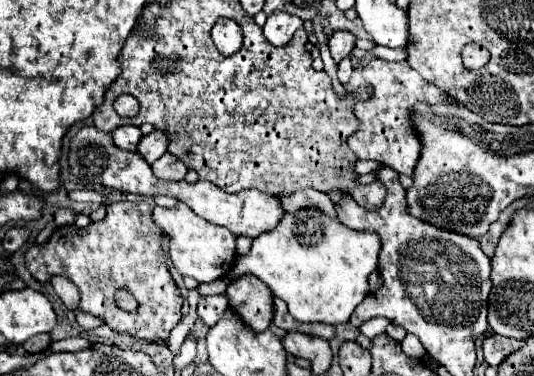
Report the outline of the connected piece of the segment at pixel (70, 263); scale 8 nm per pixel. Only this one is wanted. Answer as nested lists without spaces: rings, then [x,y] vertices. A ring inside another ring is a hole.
[[[115,202],[107,206],[107,216],[101,222],[89,224],[85,228],[77,226],[63,226],[53,232],[49,242],[45,246],[31,246],[25,254],[25,262],[29,272],[39,280],[39,282],[49,282],[53,274],[61,274],[69,278],[81,292],[81,302],[79,308],[83,312],[89,312],[97,318],[101,318],[111,330],[119,334],[129,334],[139,340],[147,342],[163,342],[169,344],[169,334],[171,330],[179,324],[181,320],[181,306],[183,298],[167,270],[165,256],[161,252],[161,230],[151,224],[151,202]],[[117,288],[129,288],[137,300],[137,310],[133,314],[127,314],[121,310],[115,302],[115,292]]]

